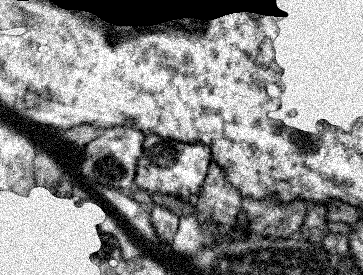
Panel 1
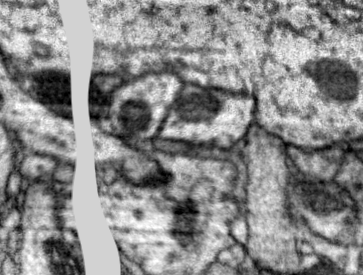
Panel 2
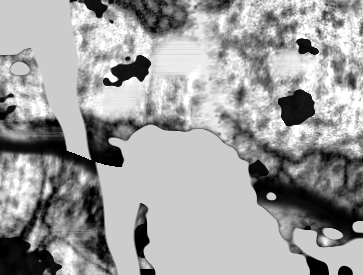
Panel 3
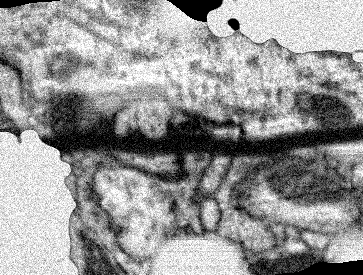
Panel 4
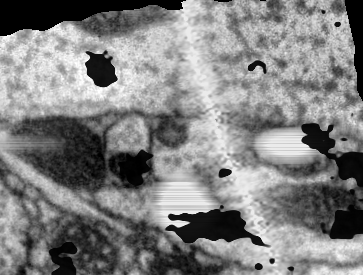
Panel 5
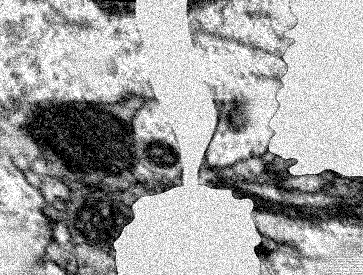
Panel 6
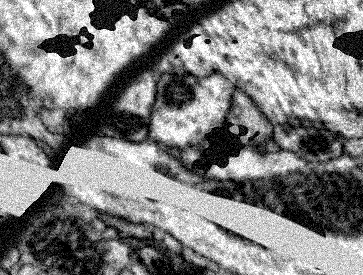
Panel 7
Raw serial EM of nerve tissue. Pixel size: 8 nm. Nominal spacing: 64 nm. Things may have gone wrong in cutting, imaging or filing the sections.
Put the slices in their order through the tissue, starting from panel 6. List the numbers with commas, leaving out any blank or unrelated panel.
6, 5, 7, 3, 1, 4, 2

